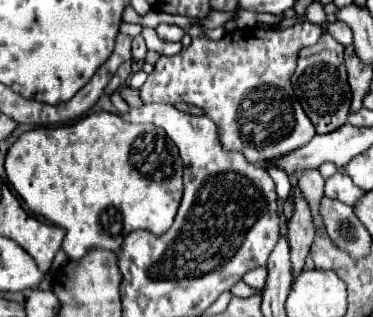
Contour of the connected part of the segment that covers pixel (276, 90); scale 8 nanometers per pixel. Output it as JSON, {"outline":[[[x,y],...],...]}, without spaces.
{"outline":[[[313,22],[295,24],[285,30],[237,28],[221,40],[193,38],[191,46],[177,56],[161,56],[139,96],[143,104],[193,104],[205,110],[217,126],[225,150],[239,150],[249,162],[279,158],[311,142],[315,128],[295,98],[291,74],[299,50],[313,46],[323,28]]]}

